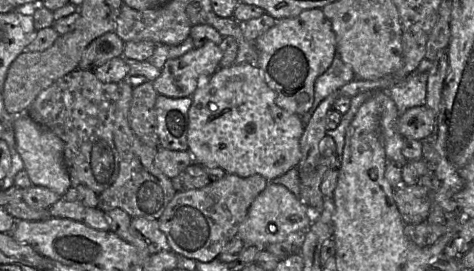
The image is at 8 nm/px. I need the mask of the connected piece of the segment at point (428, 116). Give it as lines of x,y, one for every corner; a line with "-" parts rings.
428,106
408,109
398,118
398,131
404,138
424,141
436,131
437,114

